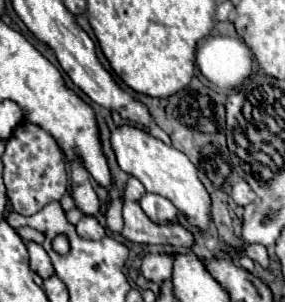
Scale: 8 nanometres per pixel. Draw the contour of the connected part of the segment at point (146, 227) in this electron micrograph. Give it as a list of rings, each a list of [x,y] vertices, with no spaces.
[[[127,201],[123,203],[123,235],[135,243],[171,247],[171,249],[193,249],[195,235],[181,225],[157,225],[143,209]]]

